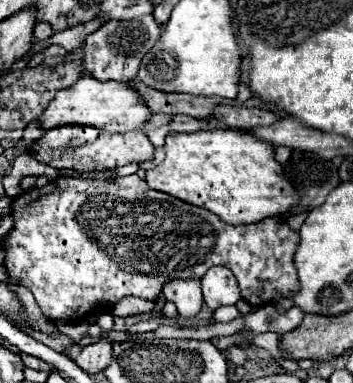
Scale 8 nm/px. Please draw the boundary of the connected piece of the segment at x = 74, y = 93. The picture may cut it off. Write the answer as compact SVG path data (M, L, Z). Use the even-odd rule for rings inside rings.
M83 75L75 85L61 89L55 95L55 99L49 103L39 121L43 123L43 129L53 129L67 123L81 123L111 133L125 133L141 129L151 115L153 113L147 109L147 103L143 101L143 97L139 97L139 93L135 93L135 89L131 89L131 85L117 81L103 83L91 75Z

